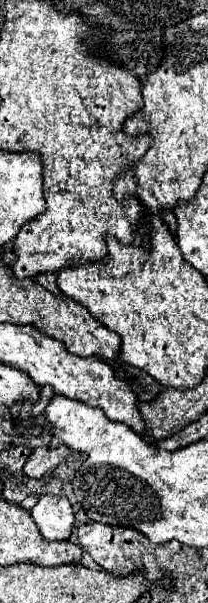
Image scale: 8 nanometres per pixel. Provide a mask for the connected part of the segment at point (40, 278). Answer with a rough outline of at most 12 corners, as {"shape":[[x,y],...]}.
{"shape":[[54,273],[36,275],[44,289],[50,293],[60,295],[56,287],[56,275]]}

